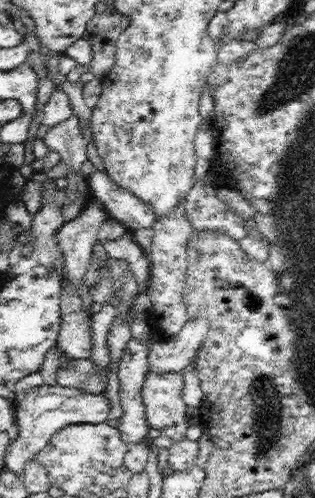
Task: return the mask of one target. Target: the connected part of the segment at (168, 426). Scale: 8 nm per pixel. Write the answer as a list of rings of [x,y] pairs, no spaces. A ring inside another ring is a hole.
[[[182,372],[149,373],[142,391],[149,427],[159,429],[174,442],[184,439],[189,428],[184,387],[185,376]]]

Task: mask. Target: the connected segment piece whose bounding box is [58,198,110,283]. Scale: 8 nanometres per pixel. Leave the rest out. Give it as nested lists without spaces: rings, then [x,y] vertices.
[[[94,198],[92,202],[81,209],[81,213],[72,222],[64,223],[64,226],[60,228],[58,240],[65,256],[67,277],[71,278],[74,283],[85,274],[86,267],[90,262],[90,256],[92,256],[92,248],[98,242],[96,237],[98,236],[99,228],[109,218],[110,214],[103,200]]]

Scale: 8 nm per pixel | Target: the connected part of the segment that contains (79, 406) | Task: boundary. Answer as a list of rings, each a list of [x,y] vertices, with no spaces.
[[[42,385],[28,391],[25,399],[19,406],[16,405],[16,422],[20,433],[17,439],[10,443],[4,459],[4,468],[17,476],[26,476],[26,465],[36,458],[50,442],[51,437],[62,428],[72,424],[107,422],[112,410],[112,400],[102,392],[94,394],[81,388],[55,385]]]

